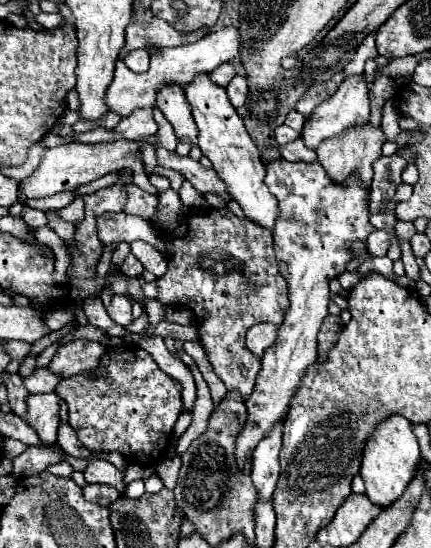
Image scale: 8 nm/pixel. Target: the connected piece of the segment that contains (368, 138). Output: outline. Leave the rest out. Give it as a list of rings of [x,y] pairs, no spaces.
[[[369,122],[363,124],[363,128],[353,128],[351,132],[345,132],[343,136],[331,136],[331,140],[323,140],[323,144],[319,144],[317,158],[323,164],[323,168],[327,170],[329,178],[335,182],[343,182],[345,178],[349,178],[351,174],[359,174],[359,178],[363,180],[363,184],[369,188],[371,186],[371,164],[381,156],[381,146],[385,144],[385,134],[381,128],[371,126]]]

